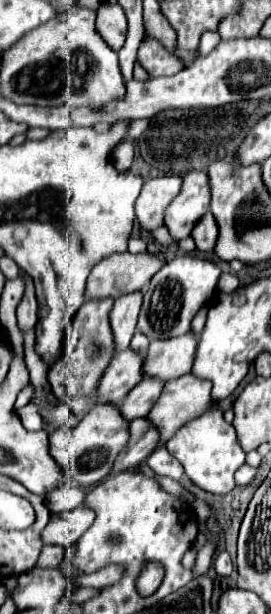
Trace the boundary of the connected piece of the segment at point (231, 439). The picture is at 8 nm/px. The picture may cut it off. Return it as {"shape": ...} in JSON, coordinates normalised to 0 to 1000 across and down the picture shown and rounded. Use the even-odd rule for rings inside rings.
{"shape":[[[768,664],[745,678],[701,684],[672,694],[620,720],[620,736],[679,759],[686,775],[745,798],[775,805],[841,805],[863,798],[863,769],[900,756],[908,739],[878,726],[863,694],[841,691],[819,678],[819,668]]]}

